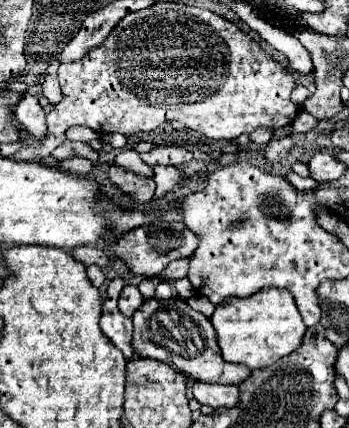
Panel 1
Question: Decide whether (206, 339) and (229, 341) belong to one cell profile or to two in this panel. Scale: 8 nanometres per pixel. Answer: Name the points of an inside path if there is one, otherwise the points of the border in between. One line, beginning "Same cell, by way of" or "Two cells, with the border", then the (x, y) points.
Two cells, with the border (211, 318), (224, 361), (227, 361), (229, 364), (247, 365), (251, 371)

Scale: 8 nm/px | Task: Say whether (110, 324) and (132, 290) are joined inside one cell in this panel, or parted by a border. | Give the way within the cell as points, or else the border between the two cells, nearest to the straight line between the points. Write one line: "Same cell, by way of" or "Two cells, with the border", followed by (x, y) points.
Two cells, with the border (125, 285), (122, 289), (122, 292), (120, 293), (117, 304), (120, 308), (120, 311), (124, 313), (126, 317), (132, 319)

